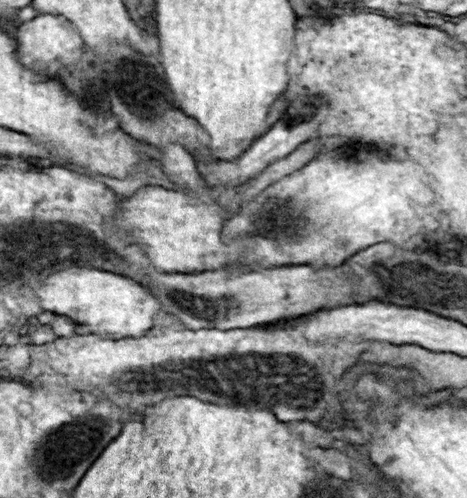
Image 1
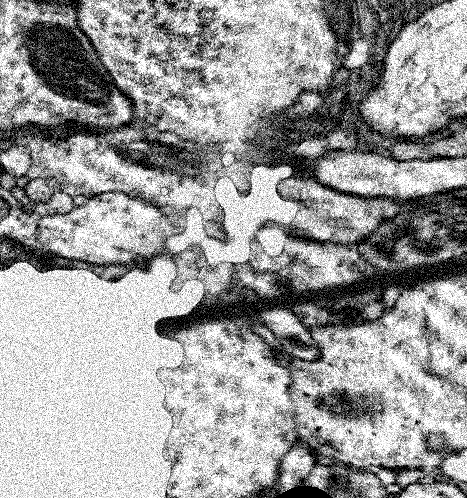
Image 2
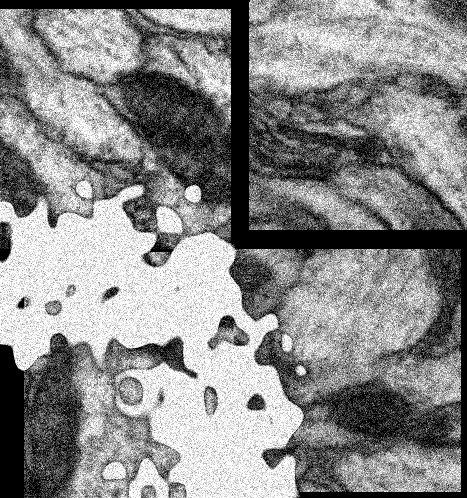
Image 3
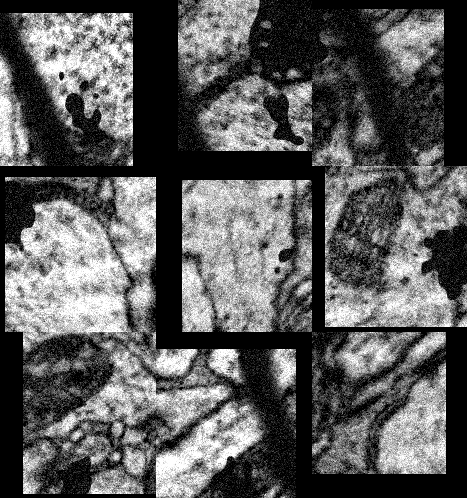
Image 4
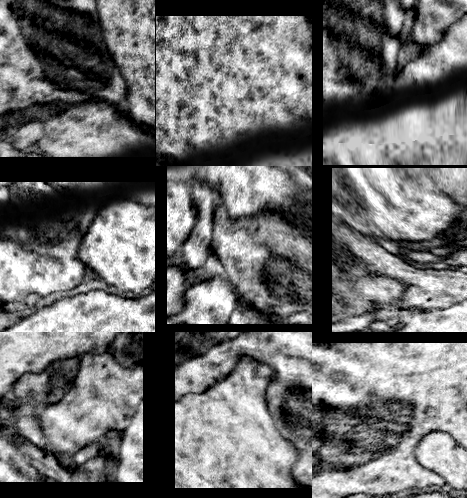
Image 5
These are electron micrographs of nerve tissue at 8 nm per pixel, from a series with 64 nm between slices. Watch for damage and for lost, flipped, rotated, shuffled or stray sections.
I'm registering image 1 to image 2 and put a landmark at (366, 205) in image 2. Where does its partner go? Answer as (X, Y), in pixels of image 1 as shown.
(348, 297)

